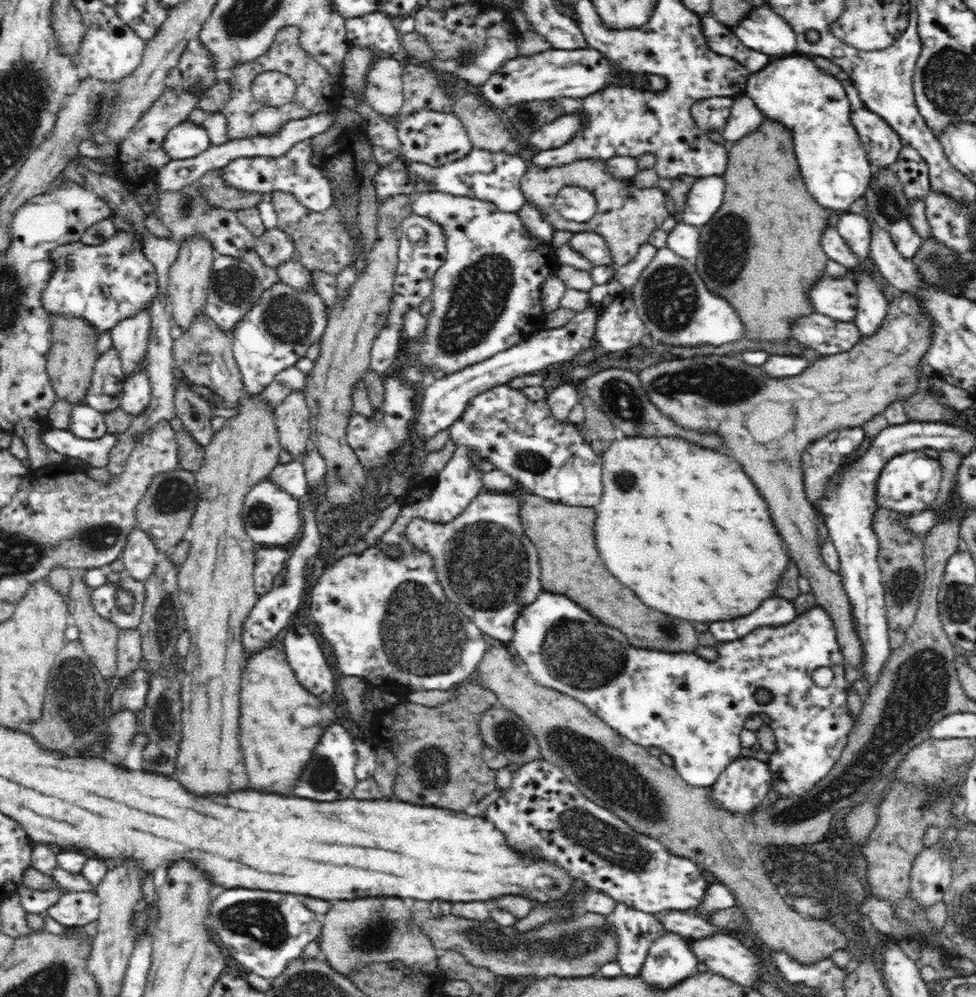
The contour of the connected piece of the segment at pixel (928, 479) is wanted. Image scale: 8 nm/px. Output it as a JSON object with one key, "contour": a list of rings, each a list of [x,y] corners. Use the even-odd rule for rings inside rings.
{"contour":[[[923,449],[892,457],[875,480],[876,504],[888,511],[917,513],[930,509],[942,478],[939,461]]]}

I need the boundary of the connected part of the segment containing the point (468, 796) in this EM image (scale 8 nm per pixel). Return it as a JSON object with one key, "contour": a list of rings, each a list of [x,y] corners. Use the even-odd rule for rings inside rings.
{"contour":[[[463,682],[456,688],[455,695],[438,707],[424,707],[410,701],[401,700],[392,708],[382,708],[374,713],[374,744],[389,748],[396,756],[398,769],[392,792],[398,800],[408,800],[420,806],[440,806],[455,811],[463,811],[472,802],[482,800],[486,794],[497,788],[497,770],[489,768],[482,758],[483,736],[480,734],[479,721],[483,712],[495,706],[502,706],[497,696],[476,683]]]}

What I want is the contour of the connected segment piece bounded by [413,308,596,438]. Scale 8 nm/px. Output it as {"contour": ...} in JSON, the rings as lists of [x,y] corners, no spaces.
{"contour":[[[590,308],[588,311],[576,313],[570,321],[562,327],[542,329],[530,340],[508,348],[495,354],[491,359],[464,368],[446,379],[436,380],[425,387],[418,408],[418,418],[414,422],[415,433],[430,438],[438,432],[452,426],[453,421],[463,415],[469,400],[476,398],[482,392],[494,388],[496,385],[506,384],[518,376],[534,374],[544,371],[547,367],[560,363],[571,362],[592,344],[592,333],[595,331],[596,315]]]}

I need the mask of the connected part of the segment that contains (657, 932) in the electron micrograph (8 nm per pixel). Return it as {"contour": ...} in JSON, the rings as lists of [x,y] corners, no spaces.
{"contour":[[[617,903],[614,912],[607,914],[618,935],[618,954],[616,962],[624,974],[638,974],[650,945],[667,930],[657,913],[647,913]]]}

